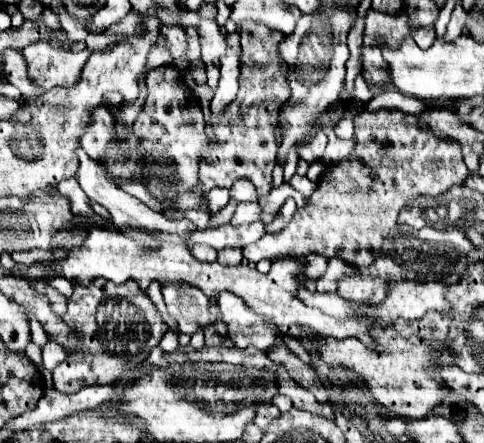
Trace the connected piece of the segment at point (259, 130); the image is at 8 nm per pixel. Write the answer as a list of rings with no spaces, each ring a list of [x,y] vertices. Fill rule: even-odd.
[[[247,21],[245,27],[251,27],[251,29],[245,29],[245,37],[241,41],[243,43],[243,59],[241,59],[239,93],[237,93],[237,99],[231,105],[227,105],[223,117],[211,119],[219,143],[215,147],[209,147],[209,151],[203,155],[203,159],[199,163],[197,189],[201,195],[209,193],[213,187],[231,189],[233,181],[239,177],[247,177],[249,181],[253,181],[259,195],[267,195],[271,191],[271,171],[275,167],[275,155],[277,155],[277,143],[275,143],[277,115],[275,115],[275,109],[289,95],[289,91],[283,83],[283,77],[281,77],[281,73],[285,71],[285,65],[277,61],[279,59],[277,45],[279,45],[279,41],[283,41],[283,35],[271,31],[273,41],[269,41],[267,45],[263,41],[263,45],[259,49],[257,37],[259,37],[259,33],[265,35],[265,31],[263,31],[265,25]],[[247,35],[249,35],[249,41],[247,41]],[[251,35],[255,37],[255,41],[251,41]]]

